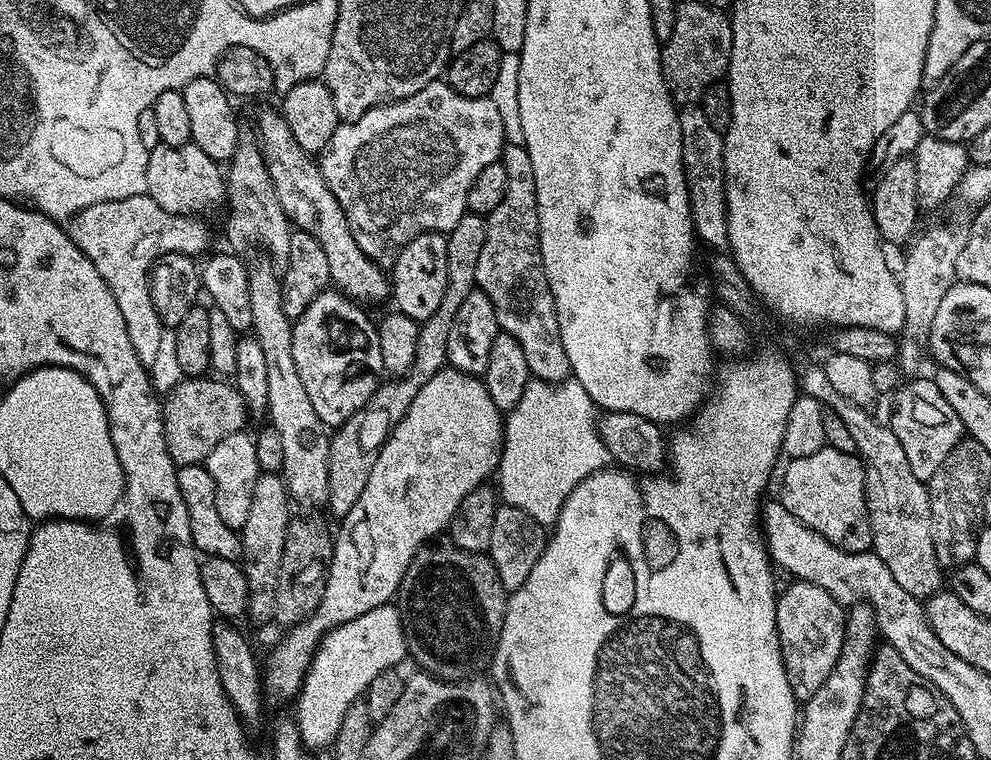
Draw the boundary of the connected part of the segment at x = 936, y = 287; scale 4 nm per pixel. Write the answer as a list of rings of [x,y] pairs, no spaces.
[[[932,228],[922,232],[907,245],[908,257],[898,268],[902,303],[906,306],[904,326],[912,324],[912,328],[932,326],[934,314],[938,314],[938,306],[942,306],[942,298],[946,298],[946,290],[957,283],[958,254],[962,254],[962,246],[966,246],[968,237],[967,231],[955,232],[952,228]]]

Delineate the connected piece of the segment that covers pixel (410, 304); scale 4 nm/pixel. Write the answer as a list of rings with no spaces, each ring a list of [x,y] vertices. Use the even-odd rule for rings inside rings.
[[[423,232],[418,234],[396,255],[390,268],[390,296],[396,304],[395,311],[423,322],[429,320],[442,306],[446,294],[448,275],[446,274],[446,246],[448,238],[442,232]]]

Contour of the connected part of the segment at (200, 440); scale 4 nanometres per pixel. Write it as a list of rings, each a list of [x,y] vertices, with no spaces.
[[[207,375],[185,378],[163,397],[166,444],[177,466],[204,464],[210,450],[214,450],[222,438],[245,431],[244,419],[249,419],[250,413],[235,383],[224,378],[208,379]]]

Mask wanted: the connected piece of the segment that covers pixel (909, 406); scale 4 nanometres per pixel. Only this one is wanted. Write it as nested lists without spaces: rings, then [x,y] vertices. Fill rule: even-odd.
[[[935,379],[908,380],[901,383],[894,393],[896,405],[892,408],[890,426],[902,442],[902,451],[906,453],[906,462],[910,462],[910,470],[914,470],[914,478],[927,481],[946,462],[946,454],[954,450],[966,433],[958,414],[954,414],[950,402],[942,398],[942,390],[938,390]]]

